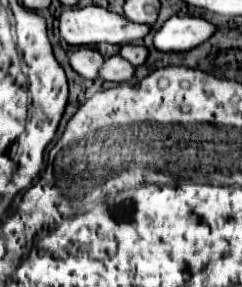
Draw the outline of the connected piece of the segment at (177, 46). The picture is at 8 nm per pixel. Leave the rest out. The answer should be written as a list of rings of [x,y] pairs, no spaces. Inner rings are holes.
[[[172,17],[154,35],[154,45],[166,53],[190,51],[216,33],[216,25],[200,17]]]

